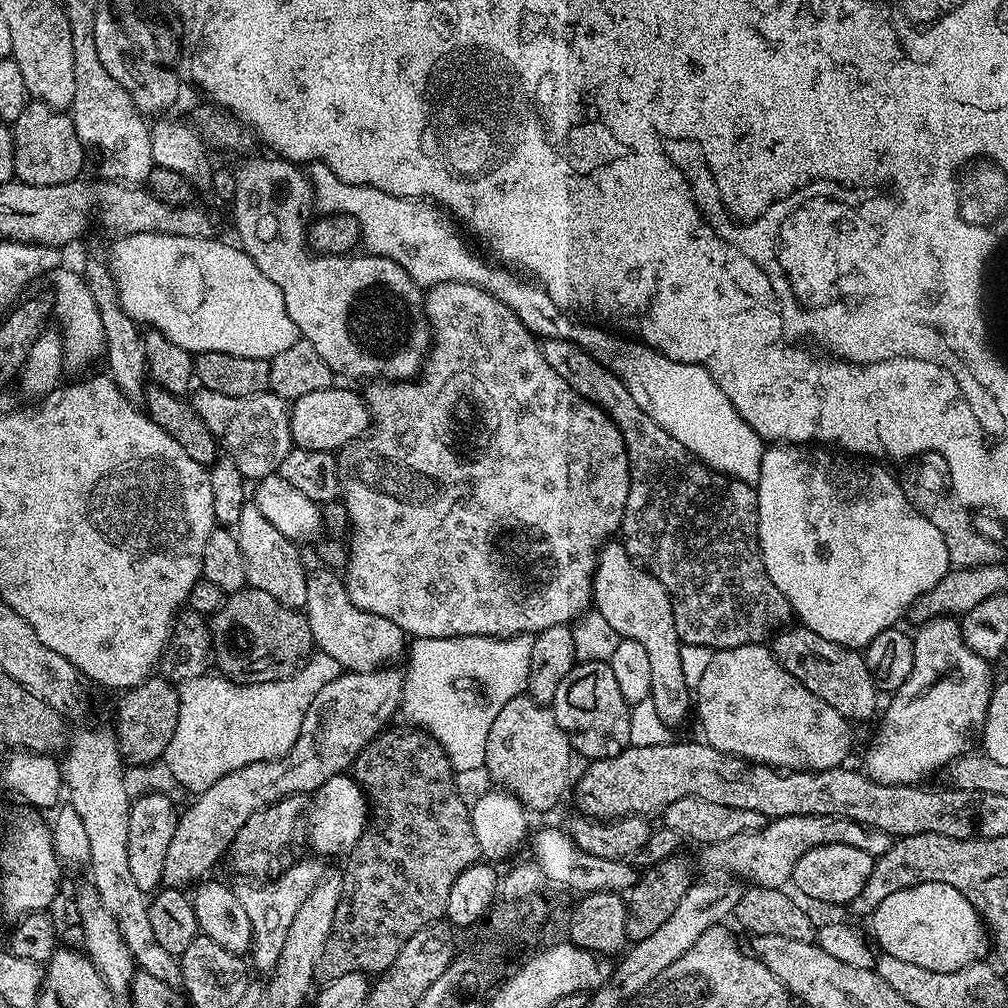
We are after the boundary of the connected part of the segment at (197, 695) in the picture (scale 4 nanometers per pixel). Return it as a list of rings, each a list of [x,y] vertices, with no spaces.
[[[317,651],[308,657],[308,661],[302,665],[292,676],[287,676],[285,680],[271,680],[270,682],[262,682],[261,684],[236,684],[233,680],[226,679],[225,676],[219,674],[205,674],[198,678],[190,678],[186,682],[178,685],[180,689],[180,701],[178,702],[178,726],[174,726],[174,738],[170,738],[170,746],[166,746],[162,757],[162,764],[168,767],[168,772],[191,794],[199,794],[210,790],[210,786],[214,786],[214,782],[218,782],[220,778],[226,778],[226,774],[230,774],[236,770],[242,770],[244,766],[258,762],[266,762],[267,760],[276,760],[279,756],[286,756],[294,746],[294,742],[298,738],[298,730],[302,730],[302,718],[306,718],[306,710],[310,710],[310,702],[314,702],[314,698],[320,690],[330,682],[334,682],[334,678],[338,678],[341,674],[341,666],[338,662],[334,662],[334,658],[330,658],[330,654]]]

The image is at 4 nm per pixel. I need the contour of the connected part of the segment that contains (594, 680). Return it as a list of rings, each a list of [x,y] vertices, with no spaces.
[[[609,661],[577,662],[558,686],[550,707],[572,744],[573,753],[581,752],[585,761],[616,756],[630,745],[630,705],[622,698]]]

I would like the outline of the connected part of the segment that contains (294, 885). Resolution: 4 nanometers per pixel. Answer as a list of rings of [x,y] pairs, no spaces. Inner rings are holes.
[[[311,858],[312,860],[300,860],[297,862],[297,864],[292,864],[289,866],[288,869],[285,870],[284,873],[281,874],[280,877],[277,878],[277,880],[269,879],[267,882],[269,884],[264,884],[261,886],[261,888],[248,888],[245,890],[245,892],[241,891],[239,893],[240,901],[242,902],[242,906],[246,910],[246,918],[250,918],[250,926],[252,927],[252,947],[250,949],[250,960],[252,956],[251,963],[255,965],[257,964],[260,968],[265,968],[265,970],[271,970],[275,968],[276,963],[278,962],[278,958],[280,957],[280,947],[282,946],[282,942],[286,942],[286,930],[290,930],[290,922],[294,922],[294,914],[298,914],[298,908],[302,906],[302,902],[306,902],[306,898],[310,898],[310,892],[314,890],[314,886],[318,886],[318,882],[320,880],[323,880],[326,875],[326,869],[323,868],[321,861],[316,858]]]

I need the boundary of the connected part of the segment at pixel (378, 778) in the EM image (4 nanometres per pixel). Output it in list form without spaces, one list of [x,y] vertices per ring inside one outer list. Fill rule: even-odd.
[[[415,726],[396,727],[389,727],[367,744],[356,755],[350,769],[368,798],[370,815],[362,838],[358,838],[343,861],[340,901],[338,910],[334,910],[334,926],[330,930],[330,938],[326,938],[326,950],[322,950],[322,958],[318,958],[316,963],[315,983],[320,986],[334,978],[342,978],[342,974],[383,974],[394,958],[398,958],[402,946],[406,946],[406,942],[410,942],[422,926],[445,919],[450,886],[454,886],[462,870],[481,859],[470,808],[467,803],[464,805],[456,789],[457,777],[446,752],[429,732],[422,732]]]

